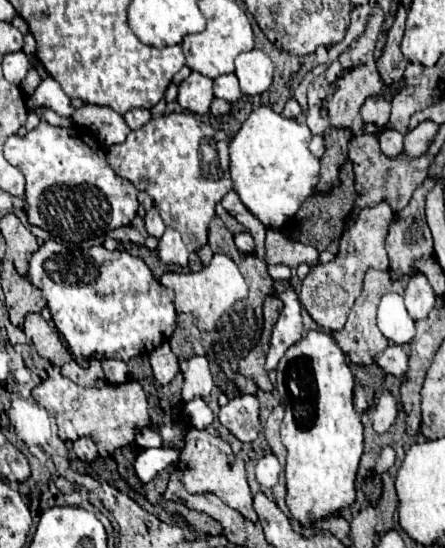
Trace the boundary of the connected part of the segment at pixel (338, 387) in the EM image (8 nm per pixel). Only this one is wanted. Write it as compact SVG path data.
M308 332L306 338L296 342L280 360L276 368L276 382L278 390L282 394L284 408L284 420L280 426L282 444L288 450L286 458L286 504L290 508L292 518L300 526L316 524L328 516L338 516L340 510L352 506L356 502L356 474L360 456L364 450L364 426L360 422L360 416L356 414L352 406L352 390L354 390L354 376L348 368L348 360L342 354L340 346L332 340L332 336L324 332Z

